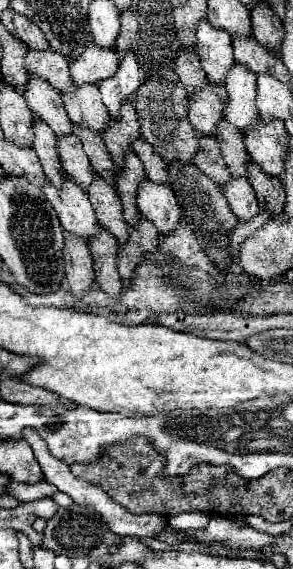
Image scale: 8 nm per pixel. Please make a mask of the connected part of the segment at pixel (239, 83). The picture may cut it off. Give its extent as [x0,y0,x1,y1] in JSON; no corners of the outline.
[225,64,259,134]

